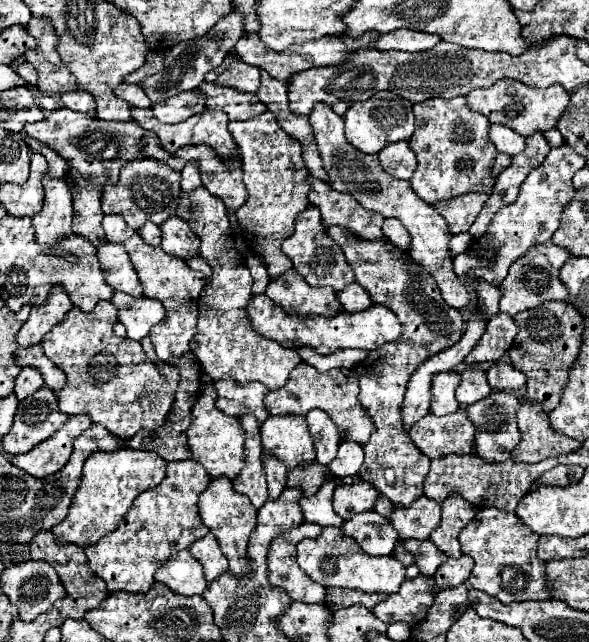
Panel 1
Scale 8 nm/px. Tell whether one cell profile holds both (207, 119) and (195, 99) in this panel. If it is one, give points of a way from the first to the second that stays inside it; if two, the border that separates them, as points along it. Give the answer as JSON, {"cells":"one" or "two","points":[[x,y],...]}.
{"cells":"two","points":[[149,107],[152,109],[153,115],[161,123],[166,124],[177,124],[194,114],[202,112],[206,107]]}

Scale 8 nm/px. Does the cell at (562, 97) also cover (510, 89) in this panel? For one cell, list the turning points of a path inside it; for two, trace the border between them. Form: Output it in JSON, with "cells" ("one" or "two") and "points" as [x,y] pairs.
{"cells":"one","points":[[538,103],[514,85]]}

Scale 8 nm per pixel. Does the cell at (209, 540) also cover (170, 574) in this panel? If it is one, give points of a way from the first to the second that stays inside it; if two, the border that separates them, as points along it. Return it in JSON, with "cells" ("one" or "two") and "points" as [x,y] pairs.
{"cells":"two","points":[[189,549],[192,556],[203,567],[204,576],[209,583]]}

